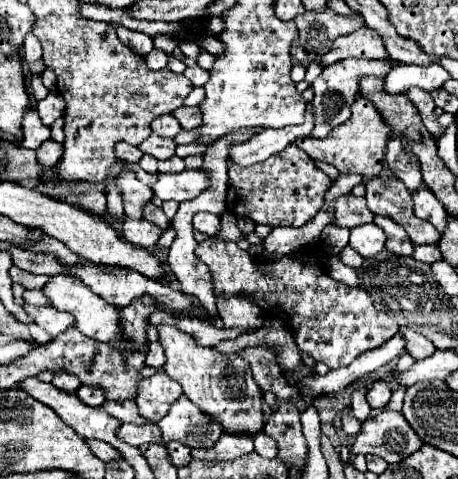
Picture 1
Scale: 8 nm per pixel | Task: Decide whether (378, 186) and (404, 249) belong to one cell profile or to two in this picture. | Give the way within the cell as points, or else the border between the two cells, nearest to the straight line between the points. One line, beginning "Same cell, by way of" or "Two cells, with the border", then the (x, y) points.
Two cells, with the border (374, 214), (383, 215), (383, 217), (392, 219), (395, 223), (401, 225), (409, 234), (414, 246)

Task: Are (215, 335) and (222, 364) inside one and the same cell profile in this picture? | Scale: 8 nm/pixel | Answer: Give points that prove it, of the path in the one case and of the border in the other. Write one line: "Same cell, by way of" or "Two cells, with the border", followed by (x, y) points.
Two cells, with the border (177, 326), (179, 327), (179, 329), (184, 331), (184, 333), (188, 333), (188, 335), (194, 337), (197, 343), (202, 345), (202, 347), (213, 347)

